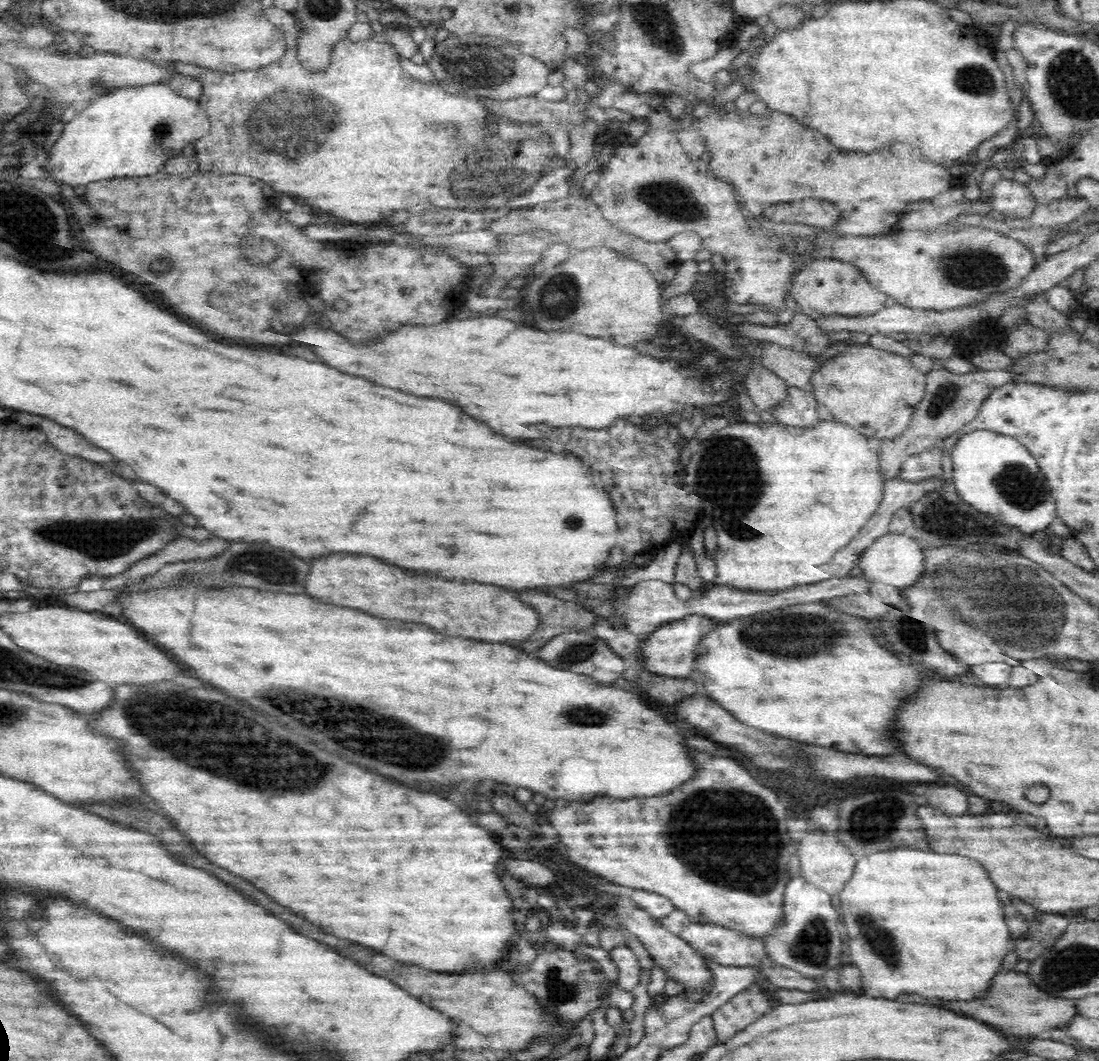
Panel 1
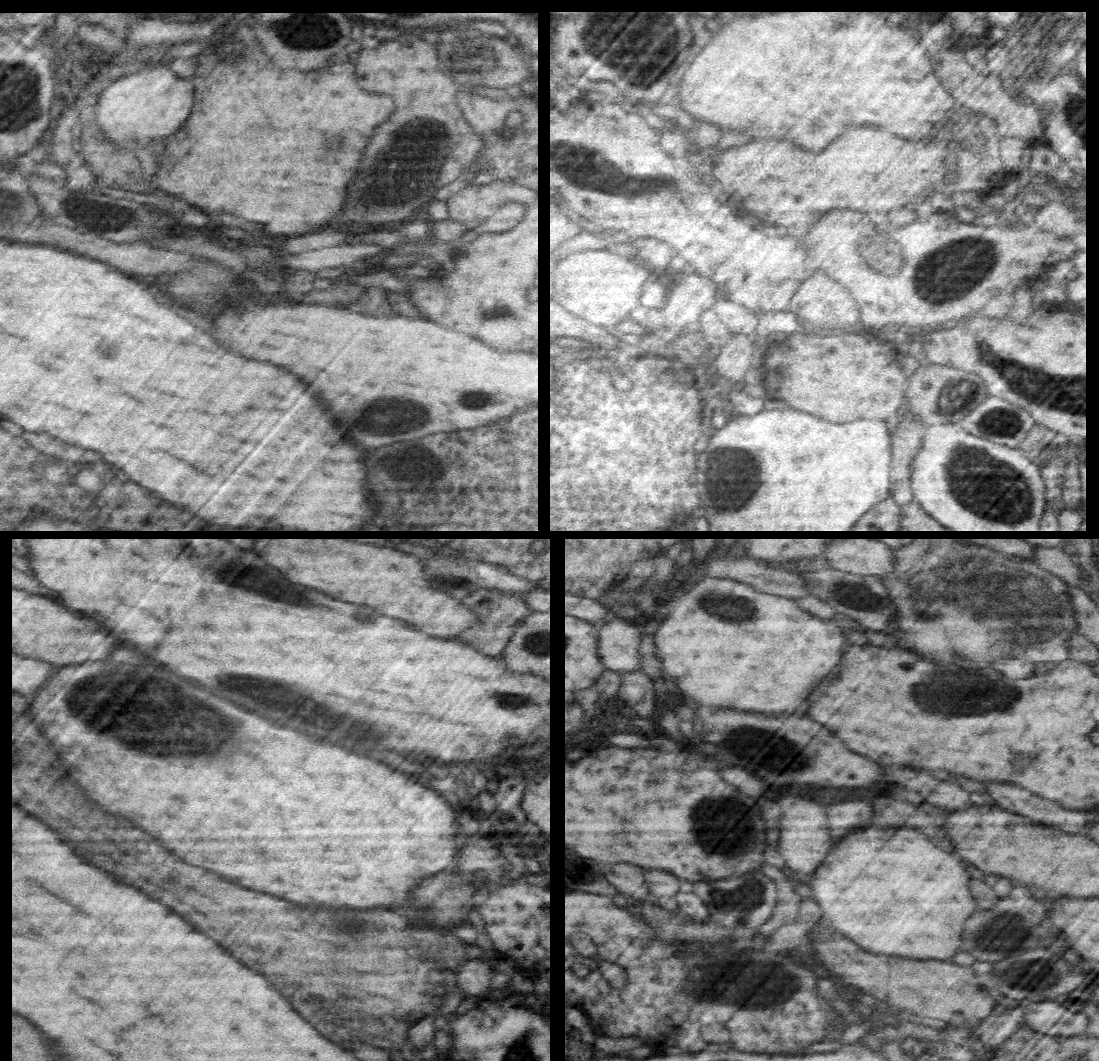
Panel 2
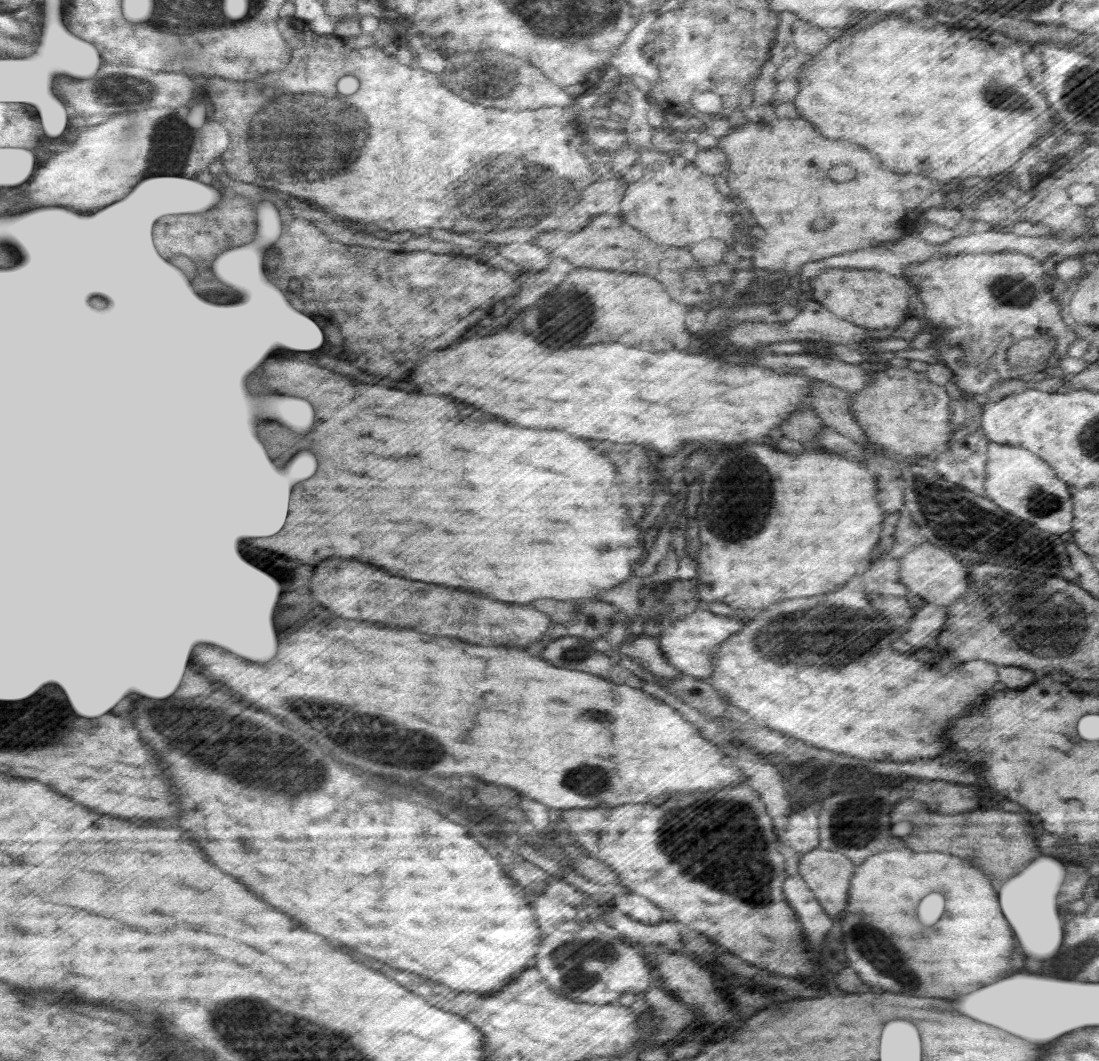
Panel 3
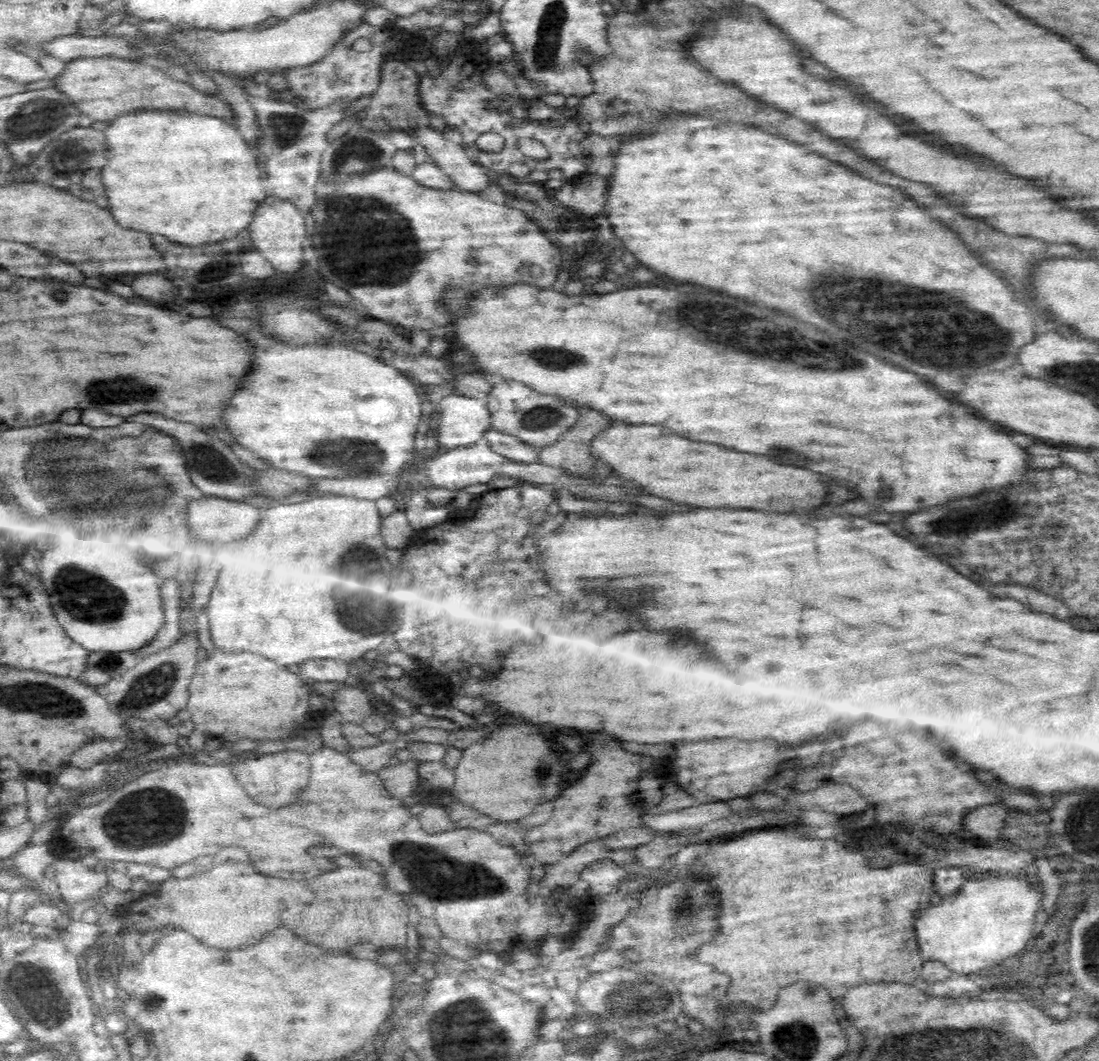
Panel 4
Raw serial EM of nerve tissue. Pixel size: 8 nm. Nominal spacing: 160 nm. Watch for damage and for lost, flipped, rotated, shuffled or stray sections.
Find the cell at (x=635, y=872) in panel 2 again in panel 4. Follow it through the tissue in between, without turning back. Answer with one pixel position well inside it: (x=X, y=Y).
(x=468, y=178)

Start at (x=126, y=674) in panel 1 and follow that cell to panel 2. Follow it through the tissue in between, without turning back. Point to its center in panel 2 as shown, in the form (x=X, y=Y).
(x=31, y=626)

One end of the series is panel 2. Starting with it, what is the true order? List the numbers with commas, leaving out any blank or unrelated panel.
2, 4, 1, 3

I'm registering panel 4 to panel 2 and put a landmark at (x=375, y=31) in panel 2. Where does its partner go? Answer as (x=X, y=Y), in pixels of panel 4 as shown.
(x=741, y=1036)

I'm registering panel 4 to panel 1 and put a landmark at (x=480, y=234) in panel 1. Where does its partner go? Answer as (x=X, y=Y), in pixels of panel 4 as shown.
(x=626, y=820)

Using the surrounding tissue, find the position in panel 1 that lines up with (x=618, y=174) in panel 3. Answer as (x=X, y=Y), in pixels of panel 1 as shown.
(x=606, y=169)

